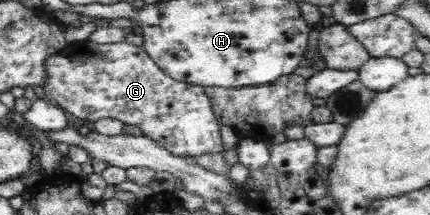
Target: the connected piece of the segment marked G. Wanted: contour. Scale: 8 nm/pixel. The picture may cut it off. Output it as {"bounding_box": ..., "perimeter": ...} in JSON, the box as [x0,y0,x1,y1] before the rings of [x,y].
{"bounding_box":[43,39,223,159],"perimeter":[[[88,39],[84,42],[69,43],[61,54],[47,60],[47,82],[43,84],[45,101],[55,102],[66,114],[95,123],[111,118],[123,125],[133,125],[141,129],[143,135],[166,148],[171,154],[184,159],[209,153],[223,152],[219,121],[215,117],[210,99],[203,86],[178,82],[163,73],[159,66],[147,55],[142,46],[129,42],[95,44]]]}

